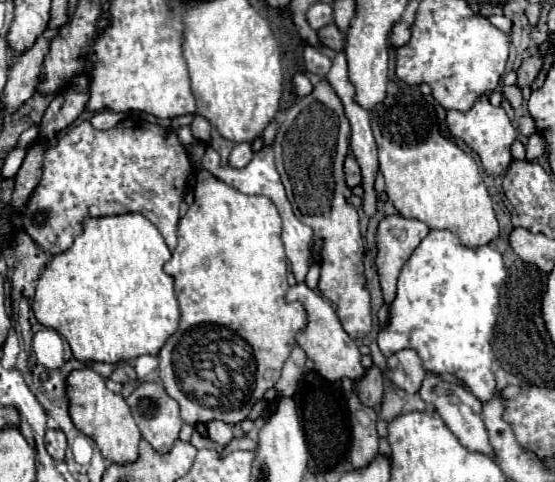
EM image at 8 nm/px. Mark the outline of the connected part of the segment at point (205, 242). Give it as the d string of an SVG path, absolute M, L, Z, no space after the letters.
M201 169L197 173L195 201L179 219L177 239L179 245L171 261L165 263L165 273L175 281L181 323L159 353L159 377L169 397L179 403L183 421L191 427L215 419L235 425L247 419L251 407L279 381L283 363L297 345L295 337L307 325L305 307L285 301L287 257L281 245L281 217L267 197L243 195Z

